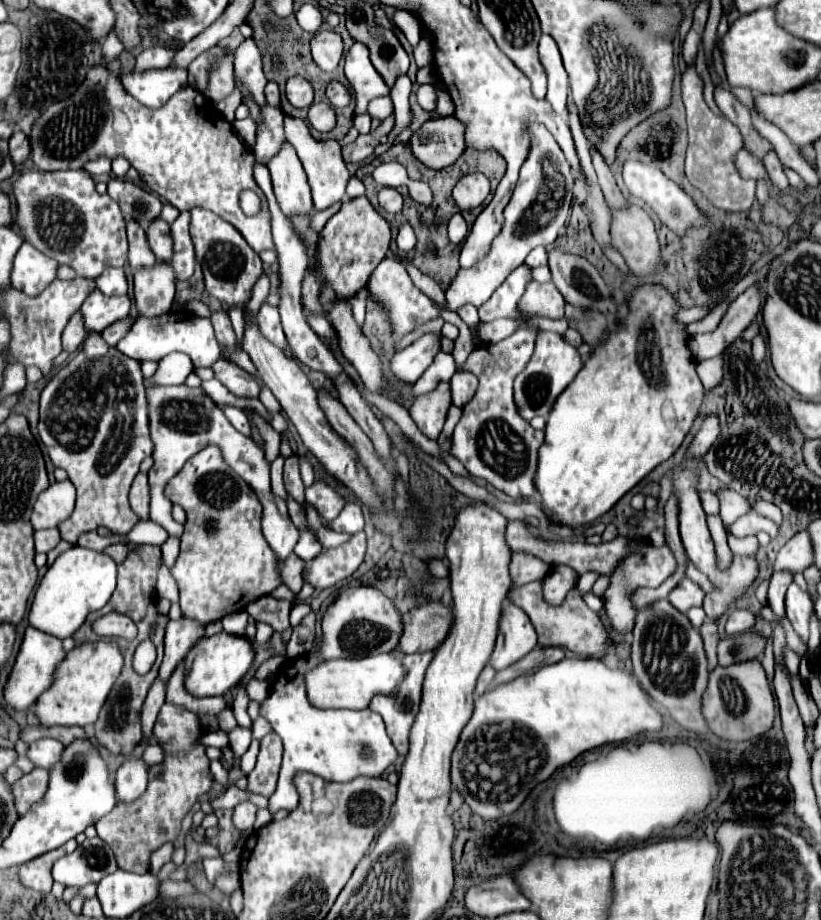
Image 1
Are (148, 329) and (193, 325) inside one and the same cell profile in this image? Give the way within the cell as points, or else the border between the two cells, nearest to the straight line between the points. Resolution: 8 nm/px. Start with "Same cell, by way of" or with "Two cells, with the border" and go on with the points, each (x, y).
Same cell, by way of (180, 336)

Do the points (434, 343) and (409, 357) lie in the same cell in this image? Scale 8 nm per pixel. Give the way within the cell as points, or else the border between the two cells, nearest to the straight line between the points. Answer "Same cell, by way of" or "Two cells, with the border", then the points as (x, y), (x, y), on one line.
Same cell, by way of (418, 348)

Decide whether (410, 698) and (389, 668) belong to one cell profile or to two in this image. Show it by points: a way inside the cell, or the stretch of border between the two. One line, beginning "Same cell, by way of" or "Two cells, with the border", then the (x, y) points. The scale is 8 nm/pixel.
Two cells, with the border (369, 707), (375, 695), (392, 695), (397, 690), (397, 687), (401, 685), (402, 680), (404, 680), (407, 674), (406, 667), (402, 664), (402, 656)

